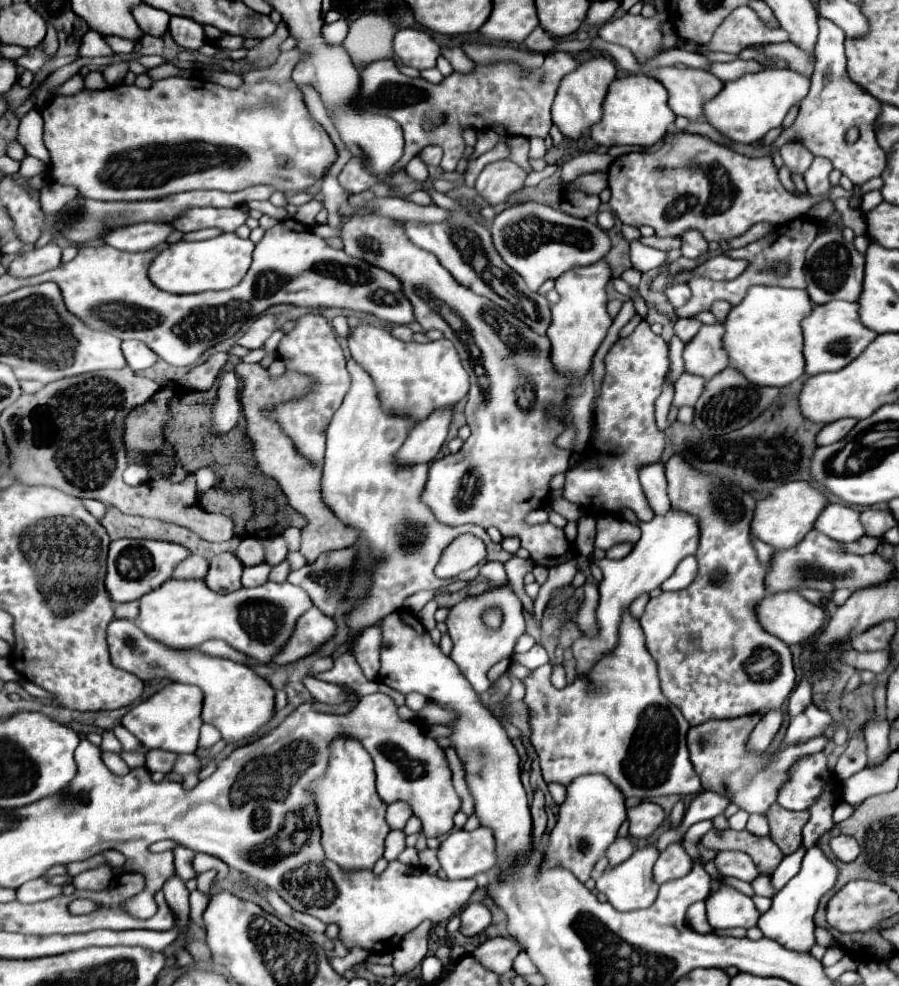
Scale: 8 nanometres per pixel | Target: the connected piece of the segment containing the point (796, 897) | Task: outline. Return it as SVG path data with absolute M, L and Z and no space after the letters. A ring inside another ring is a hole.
M818 845L810 847L804 855L800 873L792 877L784 885L784 889L776 893L776 897L772 899L772 907L764 915L760 915L758 927L764 933L764 937L778 941L780 945L792 951L810 951L810 947L816 943L814 941L814 913L818 909L820 897L828 893L836 885L836 881L838 881L838 867L824 855L824 851Z

